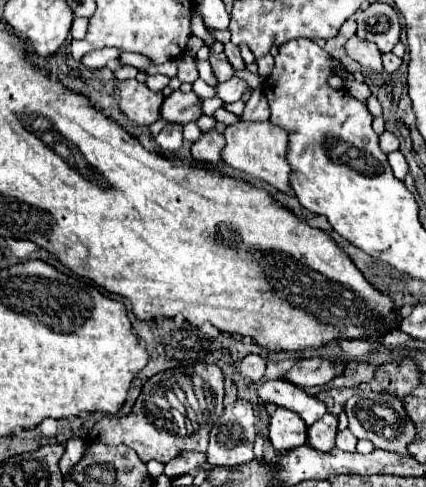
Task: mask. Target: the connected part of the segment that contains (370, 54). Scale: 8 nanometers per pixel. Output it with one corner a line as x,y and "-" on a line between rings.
356,35
348,39
346,43
346,53
358,61
364,69
372,69
372,71
382,71
382,59
380,59
380,51
374,43
368,43
368,41
362,41
358,39

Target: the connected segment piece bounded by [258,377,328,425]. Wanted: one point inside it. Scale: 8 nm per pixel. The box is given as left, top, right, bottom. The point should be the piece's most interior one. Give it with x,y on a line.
279,391

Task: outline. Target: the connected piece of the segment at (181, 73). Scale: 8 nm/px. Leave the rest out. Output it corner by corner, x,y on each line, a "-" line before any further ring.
182,55
178,59
178,79
182,83
194,83
198,79
198,69
196,69
196,61
190,55

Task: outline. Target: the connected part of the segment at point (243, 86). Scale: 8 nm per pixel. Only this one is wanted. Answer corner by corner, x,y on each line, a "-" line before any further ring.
232,77
228,83
218,83
216,85
216,95
224,101
224,103
234,103
238,99
242,99
242,95
248,91
248,83
240,77

